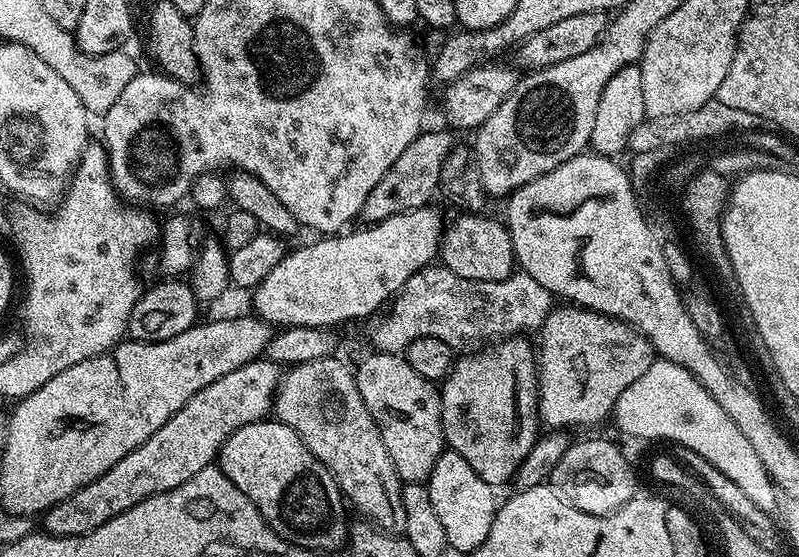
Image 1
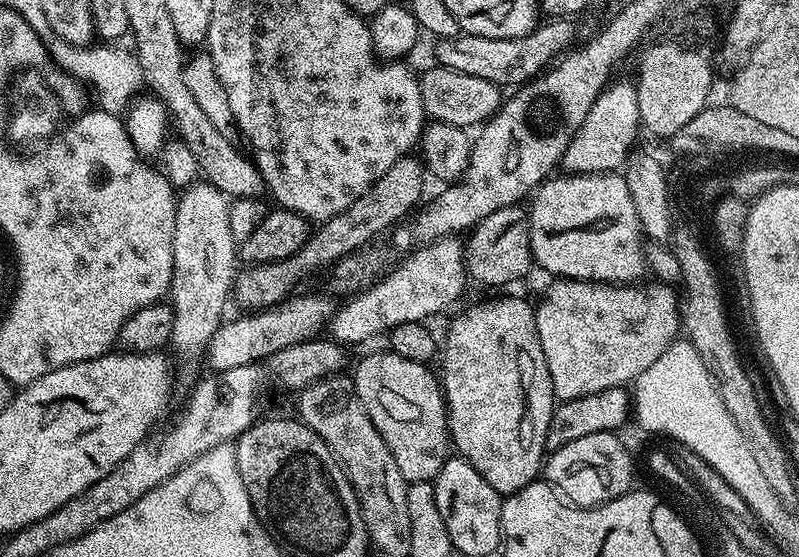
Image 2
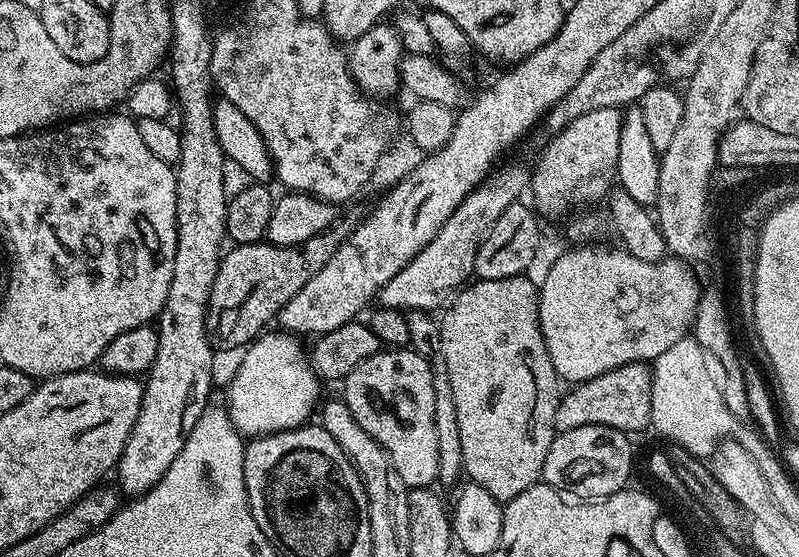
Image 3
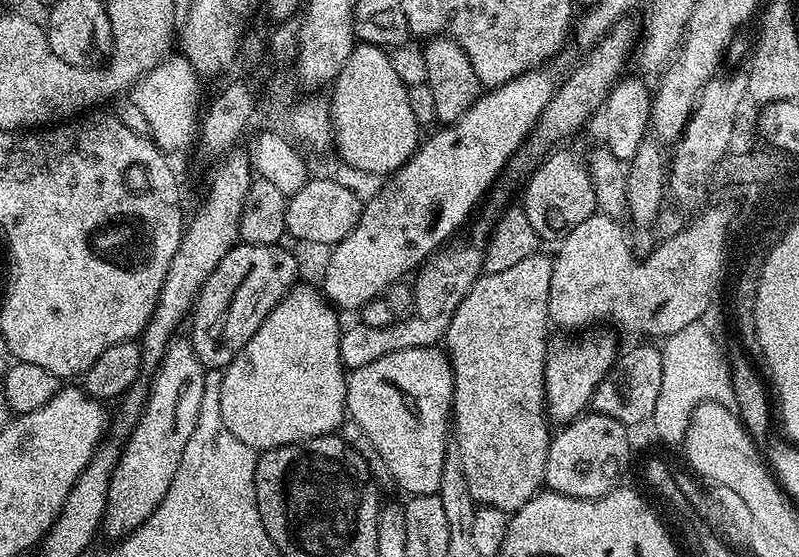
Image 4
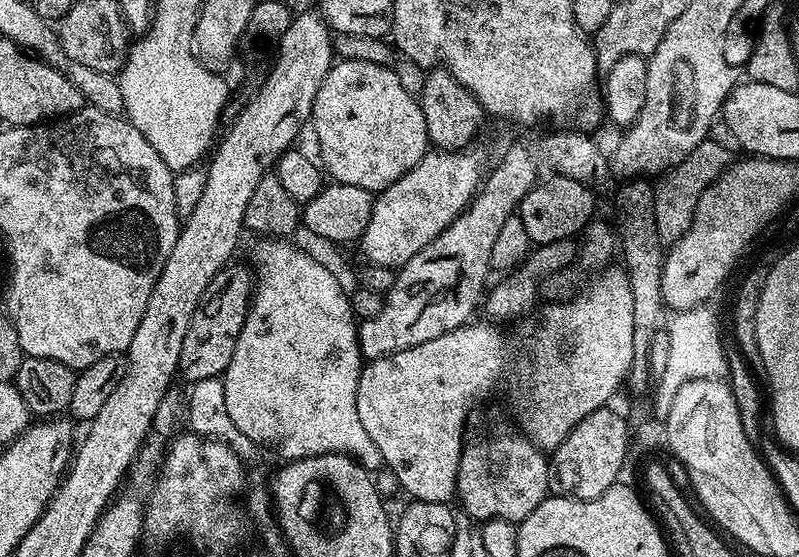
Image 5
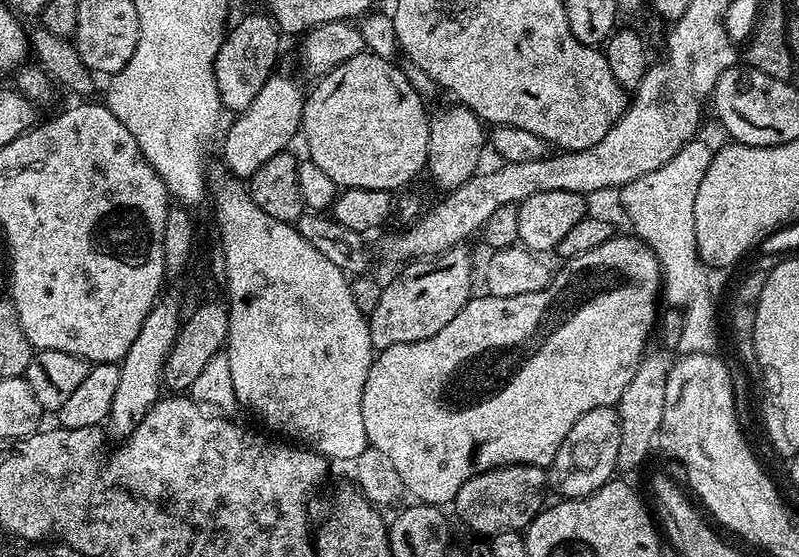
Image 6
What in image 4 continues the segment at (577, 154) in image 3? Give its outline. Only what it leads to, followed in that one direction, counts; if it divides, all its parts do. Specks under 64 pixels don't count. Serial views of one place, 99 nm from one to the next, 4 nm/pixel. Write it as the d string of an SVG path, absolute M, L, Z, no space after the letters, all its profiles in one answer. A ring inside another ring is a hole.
M560 146L548 153L539 166L527 177L522 207L530 226L534 226L541 241L559 241L574 226L589 223L597 215L594 182L588 173L587 163L579 160L568 146ZM594 215L594 216L592 216Z

